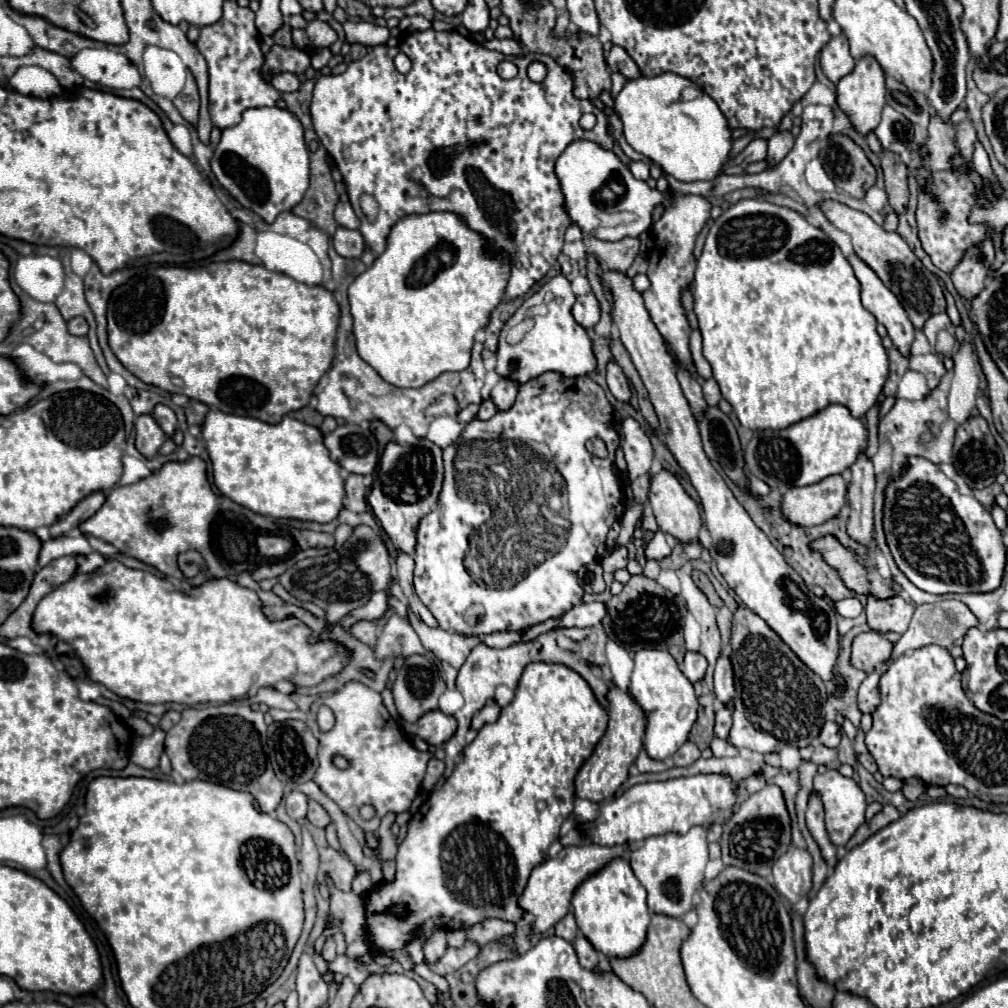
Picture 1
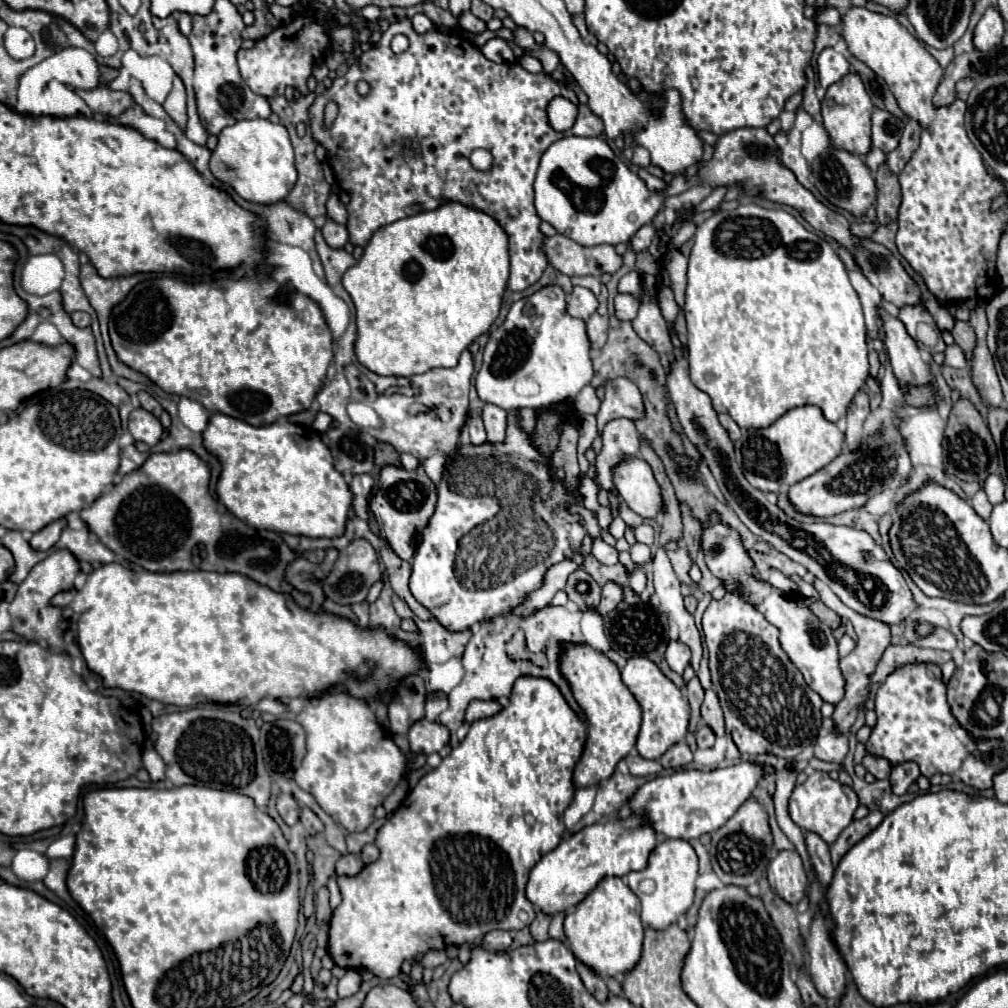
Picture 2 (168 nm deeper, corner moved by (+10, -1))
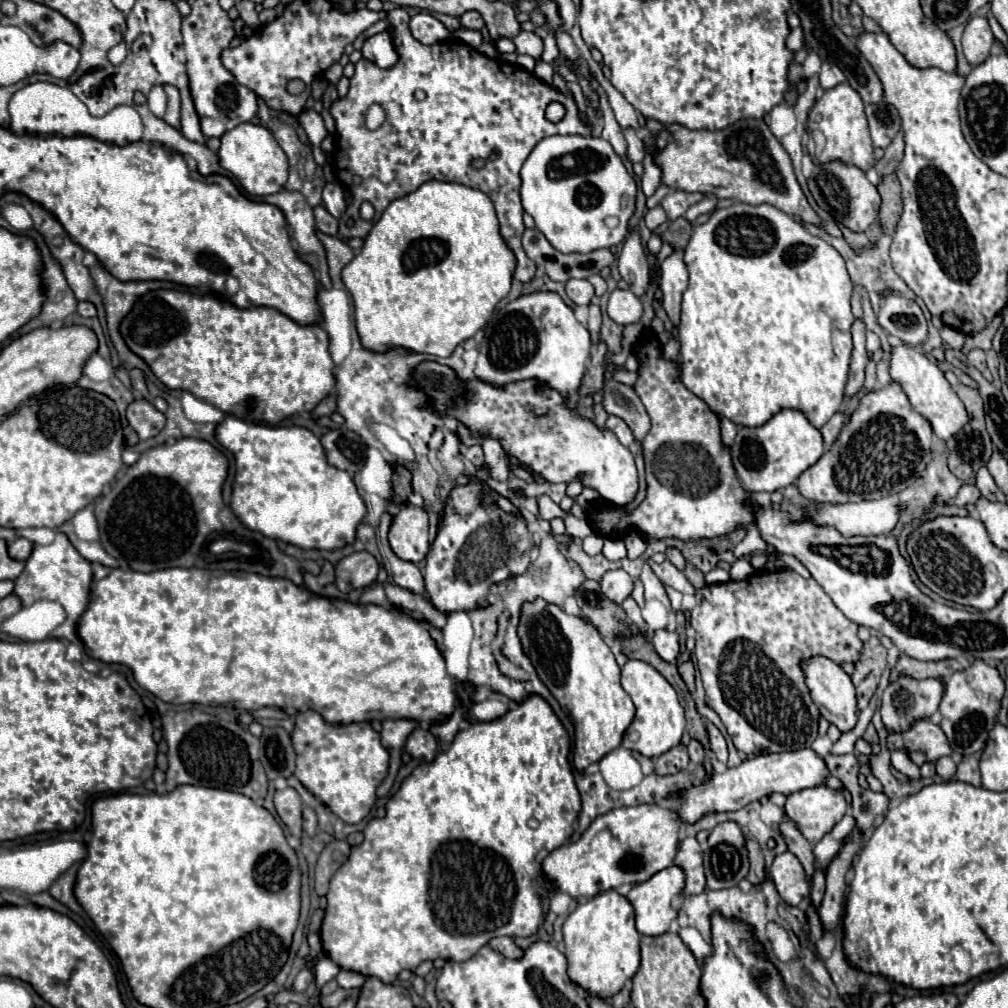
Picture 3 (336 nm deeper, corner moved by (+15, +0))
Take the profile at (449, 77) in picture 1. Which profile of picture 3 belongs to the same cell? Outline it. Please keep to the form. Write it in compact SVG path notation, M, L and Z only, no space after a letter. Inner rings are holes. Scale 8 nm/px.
M395 8L387 12L389 32L397 50L397 64L391 68L379 68L377 64L361 58L355 64L355 74L351 78L351 88L345 98L337 98L331 104L331 116L337 128L337 150L333 154L333 172L337 180L351 192L353 202L347 206L345 214L339 218L339 238L365 238L373 224L381 218L383 210L397 198L415 192L423 182L441 180L441 182L457 182L475 190L481 190L491 198L497 210L497 218L501 224L501 236L517 258L517 268L513 278L519 282L529 282L535 276L535 262L527 258L521 246L521 236L525 232L523 224L523 204L521 204L521 166L535 148L535 144L547 136L555 134L581 134L591 136L591 124L585 124L579 118L575 100L557 88L545 84L535 78L531 72L523 70L517 64L503 62L499 58L489 58L469 44L449 38L437 44L421 44L409 32L405 10ZM549 102L561 102L567 108L565 118L559 124L551 124L545 118L545 108ZM371 104L381 104L387 112L387 120L377 130L367 130L365 112ZM473 158L483 158L487 164L481 170L471 168ZM363 202L371 202L375 208L375 216L371 222L359 216L359 208ZM347 220L353 220L355 226L347 228Z

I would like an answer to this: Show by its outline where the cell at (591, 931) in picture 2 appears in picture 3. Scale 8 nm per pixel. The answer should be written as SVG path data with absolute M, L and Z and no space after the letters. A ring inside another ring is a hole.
M617 890L599 892L591 900L577 904L563 922L563 940L569 978L593 996L611 998L639 968L641 934L635 928L635 910Z

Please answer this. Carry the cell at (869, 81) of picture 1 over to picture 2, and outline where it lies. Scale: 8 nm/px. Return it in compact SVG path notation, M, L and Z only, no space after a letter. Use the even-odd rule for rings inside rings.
M848 73L838 83L830 85L826 91L826 97L822 101L822 123L830 135L830 141L836 149L846 149L848 153L864 157L872 145L870 145L870 115L872 115L872 101L864 89L862 79L856 73Z

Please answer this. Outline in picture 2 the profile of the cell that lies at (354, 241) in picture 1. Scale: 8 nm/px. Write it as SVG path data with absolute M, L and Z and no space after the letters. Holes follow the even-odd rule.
M326 219L326 225L322 227L322 235L324 235L326 243L328 243L330 247L334 247L334 249L344 247L346 241L348 241L348 231L346 231L346 227L344 227L344 225L338 225L336 221L330 221L330 219Z

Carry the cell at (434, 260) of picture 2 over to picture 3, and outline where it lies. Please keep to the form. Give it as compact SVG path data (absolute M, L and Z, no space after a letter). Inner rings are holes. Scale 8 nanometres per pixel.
M431 180L431 182L421 184L415 192L411 192L411 194L407 194L403 198L397 198L397 200L393 200L387 206L387 210L383 212L383 216L379 218L379 222L367 234L361 252L343 268L341 278L343 278L345 288L353 296L355 326L357 326L357 332L359 332L359 338L361 338L363 348L367 348L371 352L379 352L379 354L385 354L385 352L389 352L393 348L403 348L403 350L407 350L411 354L433 354L433 356L439 356L439 358L447 358L447 356L453 354L453 350L457 348L457 344L461 344L467 338L475 336L475 332L479 332L485 326L485 322L489 320L489 316L495 310L495 304L509 294L513 268L515 268L513 252L509 252L507 244L501 240L499 222L497 222L497 216L495 216L493 202L483 192L477 192L477 190L467 188L463 184Z

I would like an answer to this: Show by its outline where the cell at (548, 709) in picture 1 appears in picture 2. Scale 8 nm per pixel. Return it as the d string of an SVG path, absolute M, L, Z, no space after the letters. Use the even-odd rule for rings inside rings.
M520 677L514 683L512 695L510 695L510 705L504 707L498 715L474 721L470 725L468 735L464 741L448 755L442 759L442 763L428 771L414 789L408 791L404 803L394 811L390 819L378 829L376 833L376 847L380 849L380 857L374 863L364 865L364 869L354 875L354 877L338 877L338 887L342 893L342 903L334 909L330 927L328 927L328 953L334 959L338 967L344 969L366 969L372 971L380 979L392 979L400 975L402 961L410 963L420 963L426 951L430 949L446 949L450 945L474 945L478 947L478 941L494 929L524 929L528 927L534 917L536 909L526 897L526 883L528 883L528 873L530 869L540 861L540 857L552 849L558 847L566 825L562 823L562 815L568 809L568 805L574 799L574 783L572 783L572 771L576 761L582 755L582 747L586 741L586 727L578 719L578 715L570 709L570 705L564 701L562 693L554 683L548 679L540 677Z

